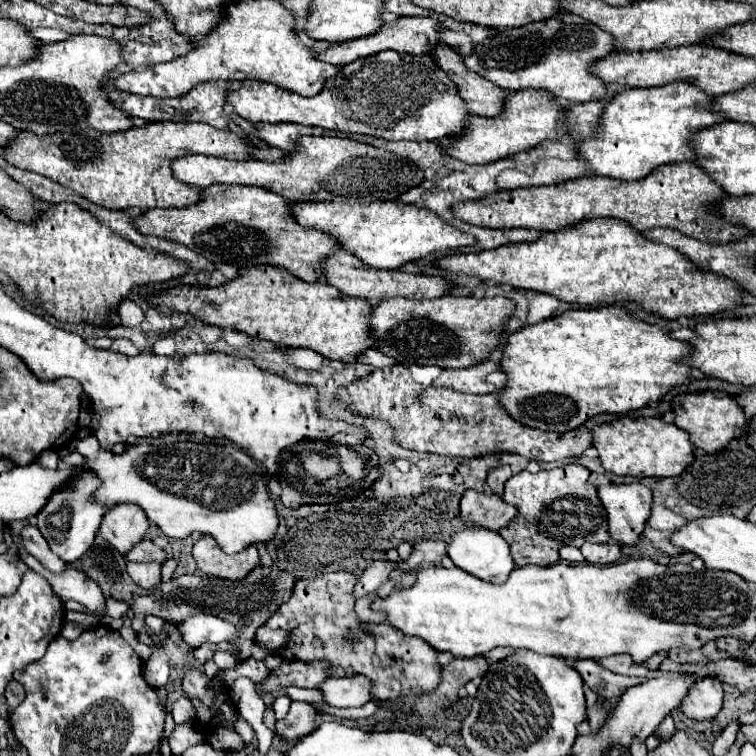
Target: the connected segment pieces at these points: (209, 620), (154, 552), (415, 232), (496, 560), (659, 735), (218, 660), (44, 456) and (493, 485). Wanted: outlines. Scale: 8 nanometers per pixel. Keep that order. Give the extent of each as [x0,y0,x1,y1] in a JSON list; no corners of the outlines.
[[175,616,239,648],[127,540,167,564],[291,202,473,270],[449,528,515,584],[647,716,675,752],[213,647,242,670],[37,450,59,469],[487,466,511,496]]

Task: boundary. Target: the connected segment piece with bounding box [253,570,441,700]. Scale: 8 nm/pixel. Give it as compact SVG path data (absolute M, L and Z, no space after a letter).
M347 570L299 580L291 600L281 604L275 616L255 630L253 640L283 660L299 658L305 664L327 660L331 664L331 676L363 674L373 682L371 694L379 700L421 696L423 692L435 690L441 682L437 652L419 638L403 636L391 624L363 624L353 610L355 584L357 578Z

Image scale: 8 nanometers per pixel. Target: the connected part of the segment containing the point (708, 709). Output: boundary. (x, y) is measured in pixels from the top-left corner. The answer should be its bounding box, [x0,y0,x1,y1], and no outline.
[679,678,723,720]

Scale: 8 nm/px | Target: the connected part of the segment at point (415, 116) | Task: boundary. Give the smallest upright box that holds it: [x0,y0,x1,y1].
[227,50,469,140]

